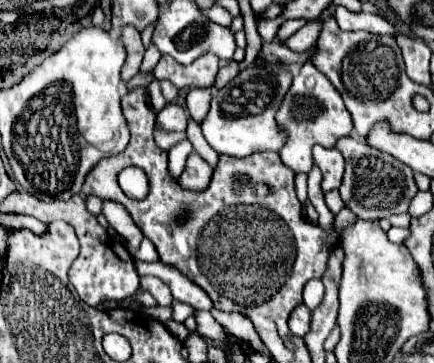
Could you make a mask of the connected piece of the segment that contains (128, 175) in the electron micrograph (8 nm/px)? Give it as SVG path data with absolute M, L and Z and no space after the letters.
M128 166L118 174L118 184L122 188L122 192L128 198L144 198L148 194L148 178L144 174L144 170L136 168L136 166Z

